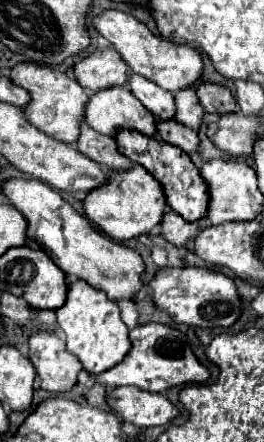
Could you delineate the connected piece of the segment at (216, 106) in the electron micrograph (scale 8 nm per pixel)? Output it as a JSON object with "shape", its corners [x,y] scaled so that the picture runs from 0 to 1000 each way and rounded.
{"shape":[[[750,188],[742,215],[780,256],[886,256],[909,251],[902,229],[864,197],[818,188]]]}

